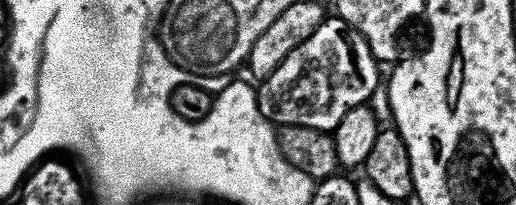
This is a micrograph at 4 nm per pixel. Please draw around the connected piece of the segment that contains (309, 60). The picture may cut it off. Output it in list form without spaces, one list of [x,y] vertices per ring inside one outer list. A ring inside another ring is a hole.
[[[325,18],[318,28],[302,44],[291,50],[281,64],[260,85],[259,101],[262,109],[271,111],[271,120],[277,126],[296,126],[314,128],[320,132],[332,133],[336,130],[345,112],[357,105],[372,101],[373,91],[377,88],[377,68],[379,61],[371,54],[371,46],[356,28],[349,27],[340,18]],[[314,64],[317,76],[325,83],[314,98],[317,108],[304,108],[297,100],[285,100],[285,95],[301,80],[301,75]]]

